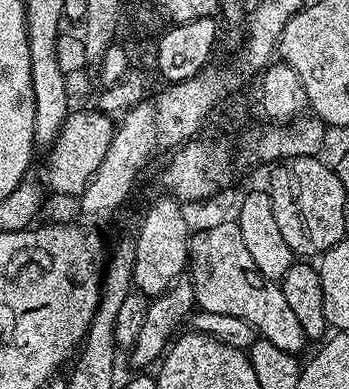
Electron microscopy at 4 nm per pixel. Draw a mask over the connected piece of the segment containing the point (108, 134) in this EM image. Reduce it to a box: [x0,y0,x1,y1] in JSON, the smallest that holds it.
[47,110,114,197]

